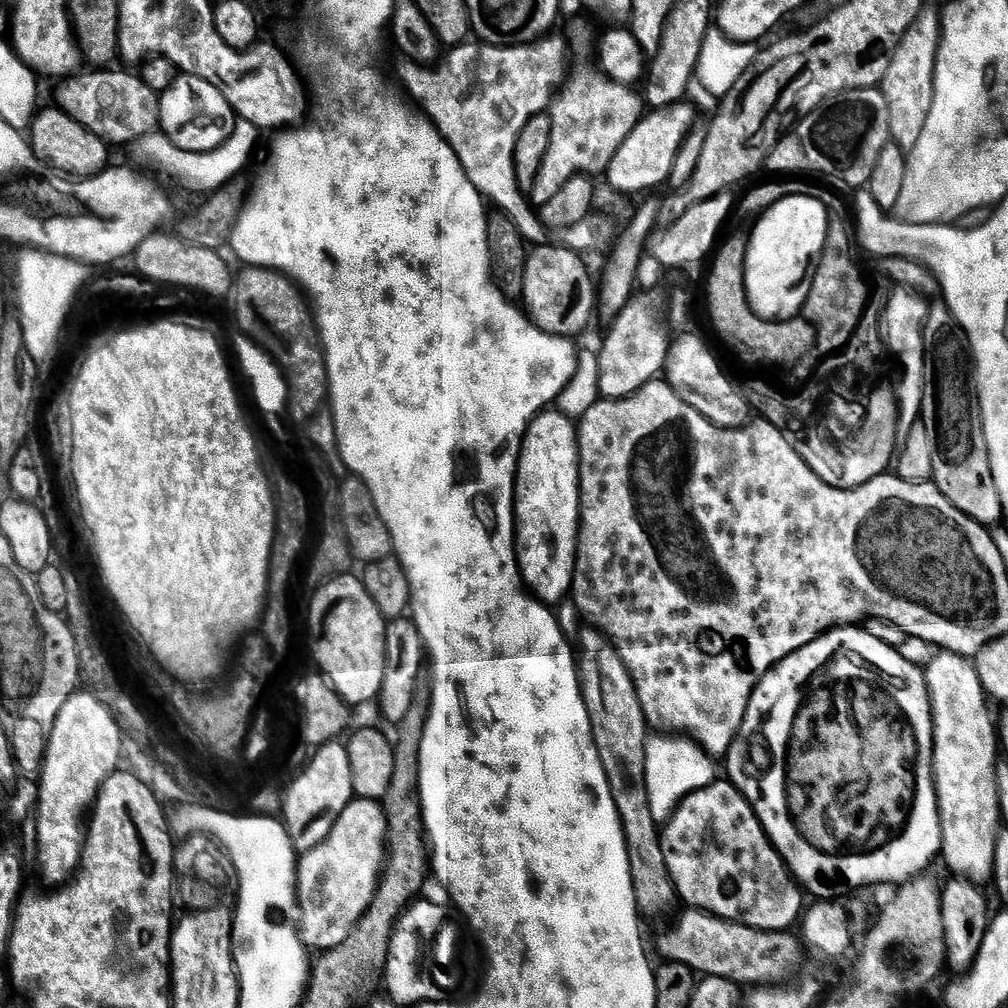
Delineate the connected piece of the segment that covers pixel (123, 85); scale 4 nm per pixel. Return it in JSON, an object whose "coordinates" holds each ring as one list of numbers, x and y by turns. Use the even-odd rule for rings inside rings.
{"coordinates":[[88,70,85,76,69,75,61,83,65,84,60,88,58,107,109,145,143,141,160,128,160,96,142,77,112,71,116,70]]}

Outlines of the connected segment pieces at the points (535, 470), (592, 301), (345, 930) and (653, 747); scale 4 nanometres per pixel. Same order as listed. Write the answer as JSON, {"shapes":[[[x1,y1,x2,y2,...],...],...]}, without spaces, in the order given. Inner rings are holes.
{"shapes":[[[545,410,532,420,528,432,524,436,524,445,520,451,520,465,516,471,516,551,520,558,520,574,524,577,525,585,537,600,549,605,556,606,571,593,572,586,578,571,578,541,580,539,580,438,577,425,568,416,563,416,556,410]],[[555,243,533,247,528,253,524,271,522,297,528,319,546,334,555,336,576,338,579,332,586,331,596,312,596,300,598,304,598,284,592,281,588,267,581,256]],[[353,798,326,839,299,857,296,869,298,931,305,948,327,950,346,942,376,893,387,839,388,823,383,807,374,800]],[[656,734,646,746,646,790,650,790,650,810,657,824,664,826,675,815,686,797,708,788,718,773,713,757,709,756,695,740,680,734]]]}

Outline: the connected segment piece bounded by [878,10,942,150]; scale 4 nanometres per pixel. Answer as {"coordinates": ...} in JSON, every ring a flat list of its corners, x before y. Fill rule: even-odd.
{"coordinates":[[921,11,914,30,905,34,892,56,886,78,878,85,886,98,886,106,890,106,892,140,905,150,919,149,920,139,926,130,926,118,930,118,930,106,934,102,934,70,940,49,942,16,939,11,928,11]]}

